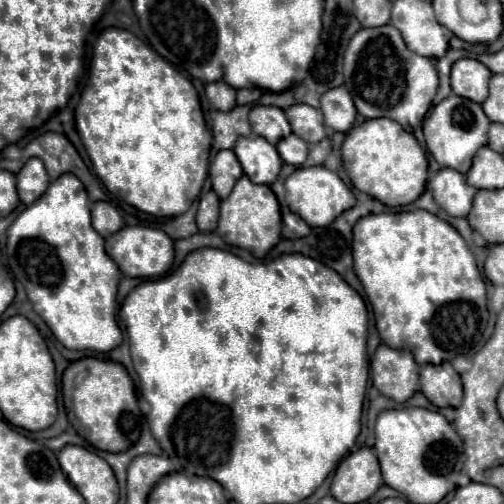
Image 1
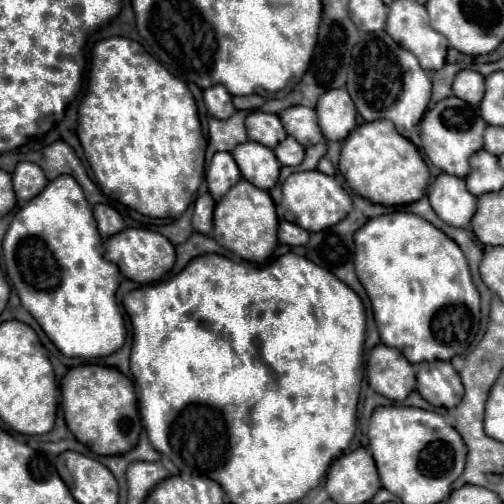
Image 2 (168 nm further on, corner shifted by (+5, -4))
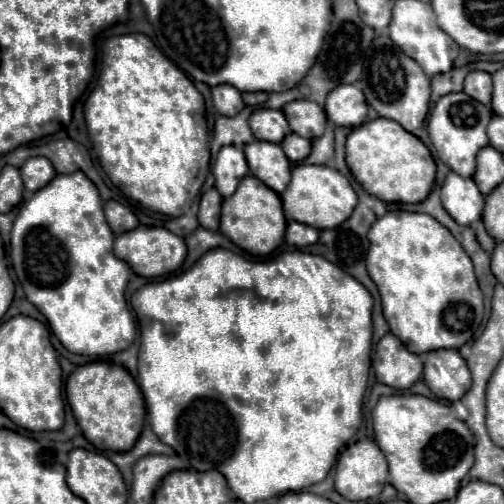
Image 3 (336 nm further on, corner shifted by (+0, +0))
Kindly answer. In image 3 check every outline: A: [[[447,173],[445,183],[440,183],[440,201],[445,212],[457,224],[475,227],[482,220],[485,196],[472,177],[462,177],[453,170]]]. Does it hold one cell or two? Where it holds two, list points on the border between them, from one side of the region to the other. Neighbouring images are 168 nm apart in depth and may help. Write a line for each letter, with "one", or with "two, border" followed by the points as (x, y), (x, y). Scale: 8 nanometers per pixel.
A: one

